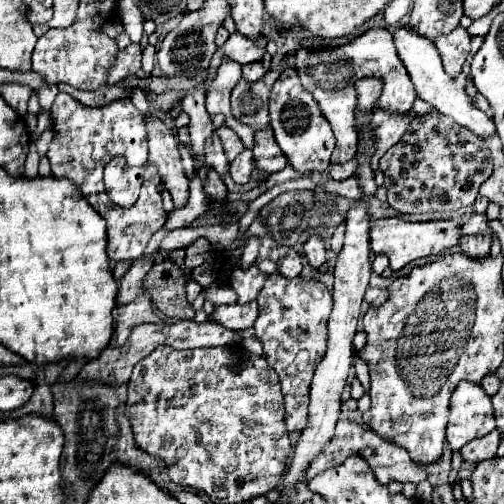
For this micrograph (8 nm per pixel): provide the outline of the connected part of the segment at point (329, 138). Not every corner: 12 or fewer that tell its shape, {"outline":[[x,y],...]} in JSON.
{"outline":[[284,68],[270,94],[270,126],[298,172],[330,166],[334,134]]}

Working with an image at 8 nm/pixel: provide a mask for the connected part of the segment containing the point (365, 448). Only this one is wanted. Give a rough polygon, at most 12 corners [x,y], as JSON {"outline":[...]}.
{"outline":[[338,420],[306,476],[354,454],[376,480],[420,484],[428,476],[390,438]]}

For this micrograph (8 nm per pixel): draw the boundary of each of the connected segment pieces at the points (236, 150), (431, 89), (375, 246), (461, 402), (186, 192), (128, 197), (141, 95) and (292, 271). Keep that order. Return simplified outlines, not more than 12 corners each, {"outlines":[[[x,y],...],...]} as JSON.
{"outlines":[[[228,126],[216,134],[224,144],[228,162],[244,150],[236,132]],[[394,32],[418,98],[482,138],[494,122],[472,106],[466,78],[450,80],[436,46]],[[452,220],[370,224],[392,270],[458,246]],[[460,382],[446,438],[456,452],[494,430],[482,386]],[[146,118],[150,164],[174,206],[184,208],[190,182],[174,134]],[[124,157],[104,170],[110,200],[130,208],[138,198],[145,167],[124,170]],[[132,90],[132,103],[146,116],[152,116],[145,92]],[[296,250],[280,256],[276,266],[282,276],[296,278],[302,256]]]}

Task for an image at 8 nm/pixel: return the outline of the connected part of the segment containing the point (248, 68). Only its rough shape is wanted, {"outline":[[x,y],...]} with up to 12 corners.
{"outline":[[262,62],[242,66],[242,78],[258,82],[264,76]]}

